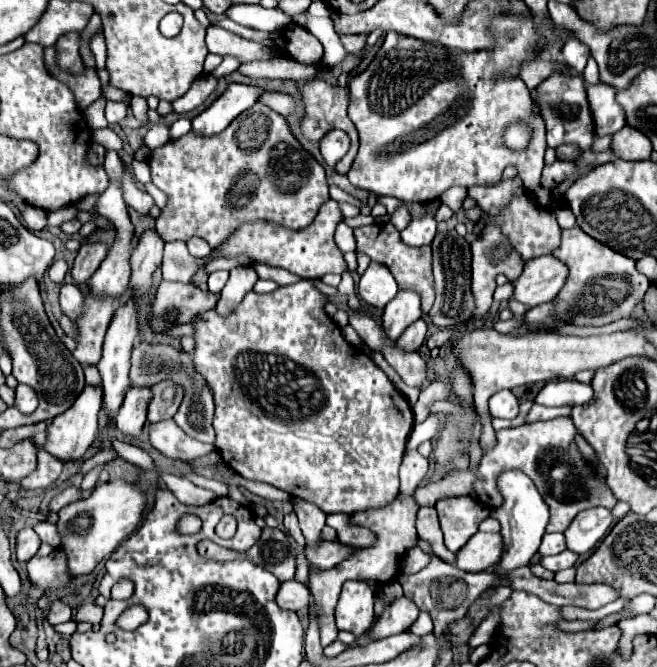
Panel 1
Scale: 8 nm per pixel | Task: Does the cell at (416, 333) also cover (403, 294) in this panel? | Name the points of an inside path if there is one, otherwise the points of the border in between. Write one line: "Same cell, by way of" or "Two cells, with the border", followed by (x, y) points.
Two cells, with the border (397, 340), (404, 334), (404, 331), (412, 323), (414, 323), (414, 321), (417, 321), (418, 319), (422, 318)

